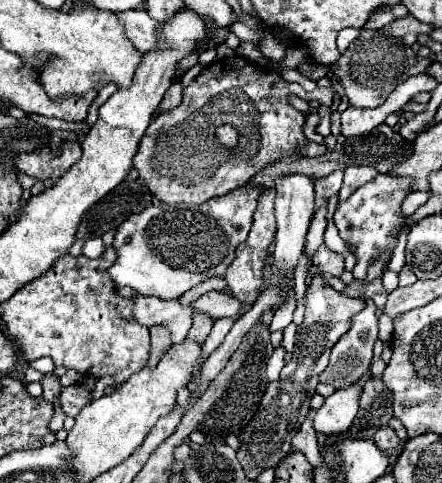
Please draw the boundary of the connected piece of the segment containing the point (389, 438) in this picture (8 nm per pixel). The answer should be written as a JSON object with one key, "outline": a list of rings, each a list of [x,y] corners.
{"outline":[[[384,426],[384,428],[380,428],[380,430],[374,434],[374,444],[376,444],[380,450],[388,452],[388,450],[398,448],[400,440],[398,440],[398,436],[396,436],[396,432],[394,432],[392,428]]]}

